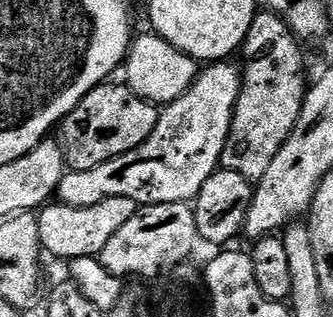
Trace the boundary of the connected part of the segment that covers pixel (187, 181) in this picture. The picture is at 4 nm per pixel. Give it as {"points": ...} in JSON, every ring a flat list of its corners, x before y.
{"points":[[213,61,209,67,198,74,197,79,171,104,158,114,155,133,139,145,139,149,131,149,131,153,123,153,111,161,103,161,103,165,95,165,95,169,82,171,66,170,63,181,59,181,56,198,69,207,90,207,99,205,99,201,107,201,111,197,131,197,138,205,147,203,189,203,196,200,199,189,203,189,203,181,218,170,221,154,229,136,233,110,241,88,241,72,233,61]]}

